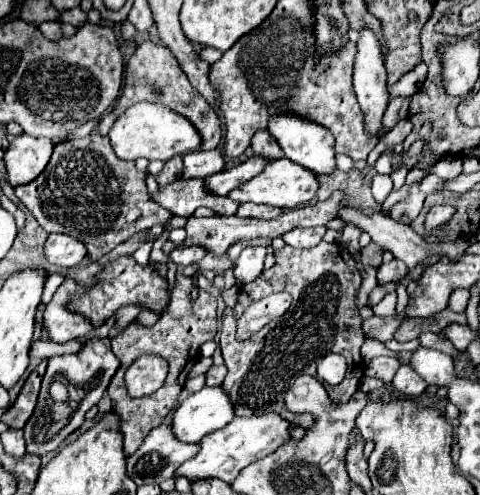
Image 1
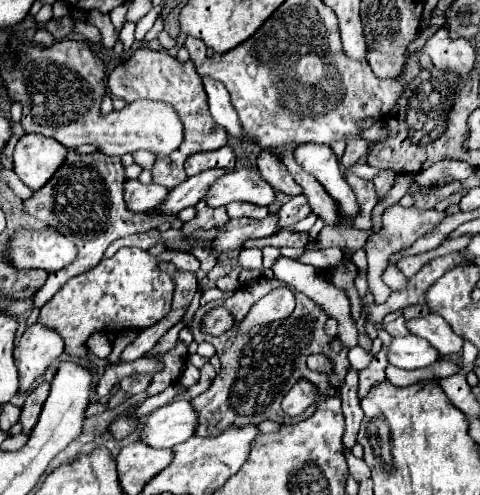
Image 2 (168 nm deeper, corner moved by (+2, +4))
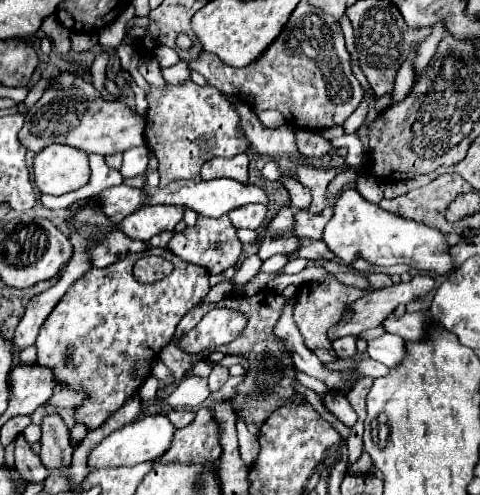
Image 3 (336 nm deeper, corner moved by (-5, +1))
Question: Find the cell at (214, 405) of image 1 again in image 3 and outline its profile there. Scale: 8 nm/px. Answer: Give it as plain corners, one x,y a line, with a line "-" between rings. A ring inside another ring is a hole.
147,415
141,421
125,425
123,429
105,437
103,443
91,451
89,465
91,467
123,467
123,465
129,467
149,459
159,459
171,447
175,431
177,427
169,421
167,415

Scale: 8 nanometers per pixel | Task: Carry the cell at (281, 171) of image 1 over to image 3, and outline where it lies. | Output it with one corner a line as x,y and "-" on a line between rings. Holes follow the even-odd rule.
213,179
213,181
199,181
199,183
191,183
191,181
183,181
183,183
171,183
171,187
143,187
149,195
151,195
151,203
167,203
167,205
185,205
193,211
197,211
199,215
205,217
221,217
225,213
229,213
231,209
249,205
249,203
263,203
269,205
269,195
263,187
259,185
249,185
249,183
239,183
235,179

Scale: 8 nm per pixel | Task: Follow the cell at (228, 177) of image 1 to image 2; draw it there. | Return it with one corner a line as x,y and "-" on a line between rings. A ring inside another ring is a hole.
206,170
206,172
200,172
200,174
184,180
180,186
172,188
168,192
164,204
156,206
152,212
168,212
168,216
178,216
180,210
184,210
188,206
196,206
204,198
212,180
220,178
222,174
224,174
224,170

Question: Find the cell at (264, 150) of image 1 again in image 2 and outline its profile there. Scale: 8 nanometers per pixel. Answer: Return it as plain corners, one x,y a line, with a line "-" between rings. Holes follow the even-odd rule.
262,150
258,156
258,170
262,174
262,178
272,184
274,190
286,194
286,196
296,196
302,194
302,188
292,180
292,176
288,174
286,166
278,160
278,156
274,156
268,150

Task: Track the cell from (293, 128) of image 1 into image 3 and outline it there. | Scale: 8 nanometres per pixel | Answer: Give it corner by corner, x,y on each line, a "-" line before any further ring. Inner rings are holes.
343,189
339,193
339,199
333,203
333,217
323,231
323,241
343,263
353,263
357,259
383,267
407,263
413,269
425,269
431,273
447,273
455,267
447,253
443,233
419,221
383,211
379,205
363,199
357,189

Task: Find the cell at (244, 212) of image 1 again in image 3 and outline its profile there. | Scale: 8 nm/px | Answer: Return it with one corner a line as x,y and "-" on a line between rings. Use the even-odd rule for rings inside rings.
243,205
239,209
229,211
229,219
237,229
241,227
259,229
263,227
265,217
267,217
267,205

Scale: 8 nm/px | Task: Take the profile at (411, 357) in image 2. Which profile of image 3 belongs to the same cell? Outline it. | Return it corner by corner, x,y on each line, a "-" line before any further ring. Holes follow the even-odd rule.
385,333
383,337
369,341
367,353
371,355
371,359
375,359
375,361
379,361
383,365
395,367
395,365
401,365
405,361
407,347
405,347
405,341
399,339
397,335

